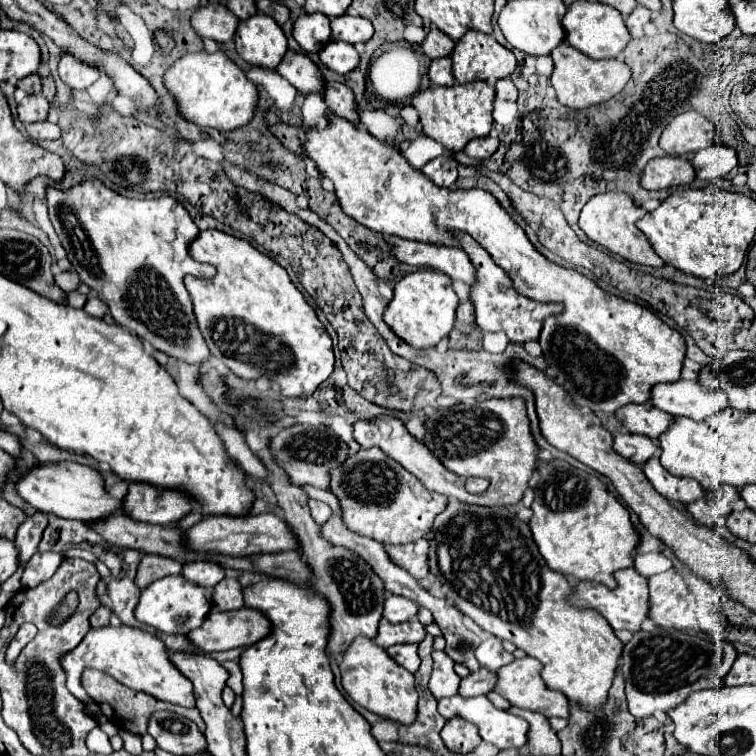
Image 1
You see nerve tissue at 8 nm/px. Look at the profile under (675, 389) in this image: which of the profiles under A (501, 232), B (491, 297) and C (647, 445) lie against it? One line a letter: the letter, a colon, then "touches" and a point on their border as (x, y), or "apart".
A: touches (658, 383)
B: apart
C: apart

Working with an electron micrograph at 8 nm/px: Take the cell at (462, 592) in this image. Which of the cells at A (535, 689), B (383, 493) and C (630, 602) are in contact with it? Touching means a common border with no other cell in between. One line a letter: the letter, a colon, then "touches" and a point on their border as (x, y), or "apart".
A: touches (545, 682)
B: touches (435, 518)
C: touches (588, 608)

